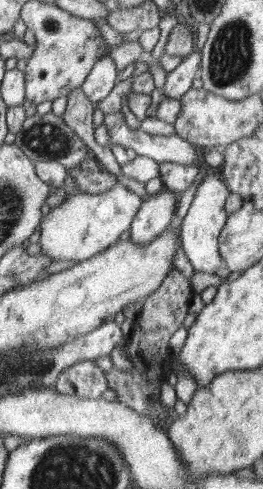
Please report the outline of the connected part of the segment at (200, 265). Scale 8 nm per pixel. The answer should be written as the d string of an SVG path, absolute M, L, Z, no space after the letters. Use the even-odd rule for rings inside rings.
M215 172L204 174L204 179L199 181L188 214L184 217L180 234L181 245L194 270L211 275L216 275L216 270L225 268L218 253L218 237L226 224L228 213L225 211L225 203L231 193L223 180L222 175Z

